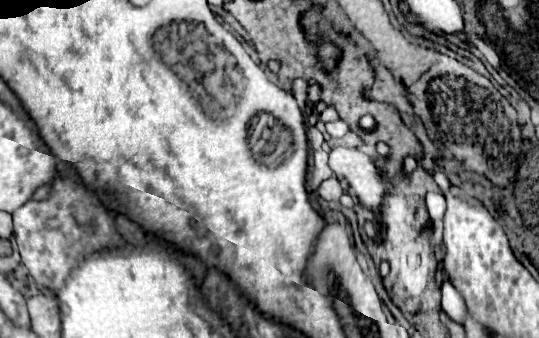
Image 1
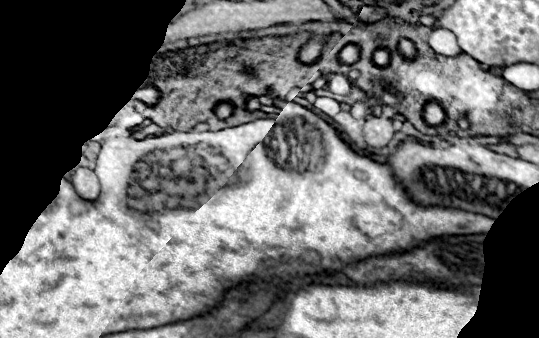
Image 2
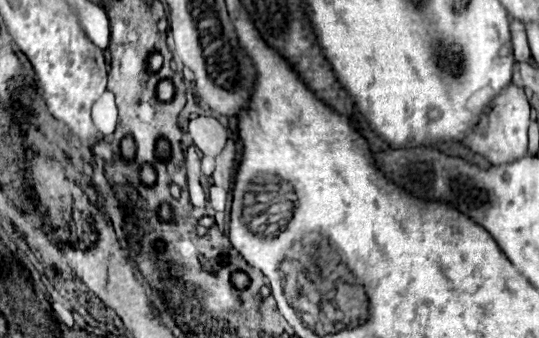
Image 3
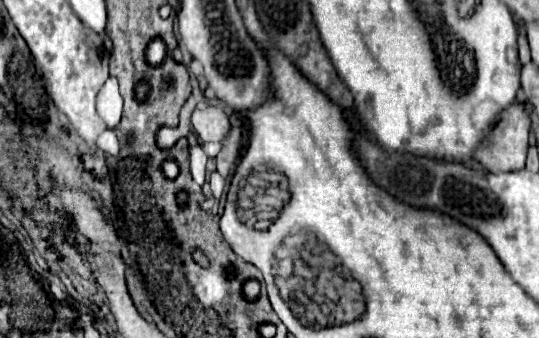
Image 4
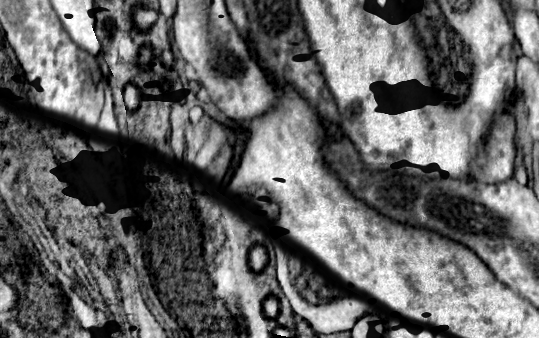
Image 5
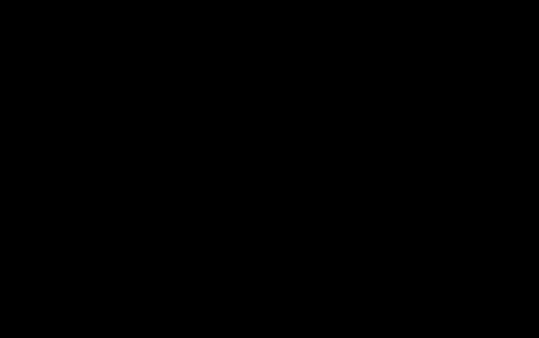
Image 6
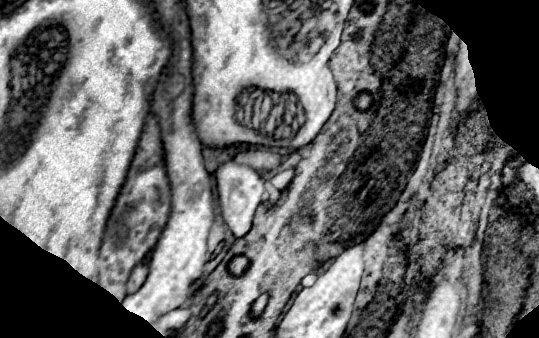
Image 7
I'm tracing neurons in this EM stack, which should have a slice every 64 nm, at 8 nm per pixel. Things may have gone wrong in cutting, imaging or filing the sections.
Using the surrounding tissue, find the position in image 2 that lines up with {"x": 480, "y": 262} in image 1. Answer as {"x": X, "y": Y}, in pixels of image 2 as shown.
{"x": 507, "y": 28}

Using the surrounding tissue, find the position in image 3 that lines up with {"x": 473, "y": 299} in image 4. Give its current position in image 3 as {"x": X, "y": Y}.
{"x": 479, "y": 290}

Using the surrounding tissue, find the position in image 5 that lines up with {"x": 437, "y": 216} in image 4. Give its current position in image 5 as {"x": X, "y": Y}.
{"x": 423, "y": 226}

